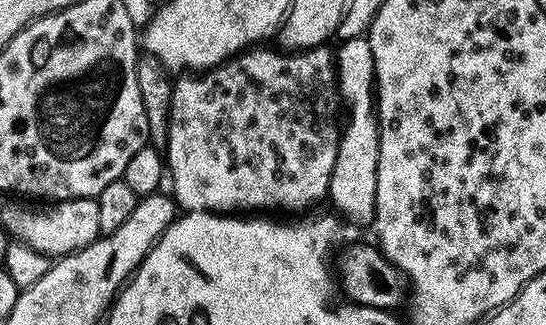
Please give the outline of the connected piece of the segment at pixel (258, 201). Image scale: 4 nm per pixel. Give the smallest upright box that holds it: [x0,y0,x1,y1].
[165,46,341,223]

